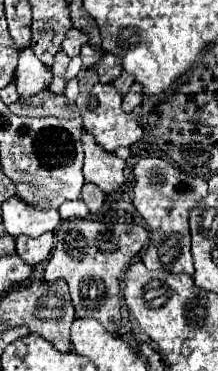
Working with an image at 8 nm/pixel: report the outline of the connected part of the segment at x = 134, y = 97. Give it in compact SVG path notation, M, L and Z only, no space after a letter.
M134 85L134 89L124 95L122 107L124 107L124 111L132 111L132 109L134 109L136 105L140 105L140 103L142 103L142 89Z

